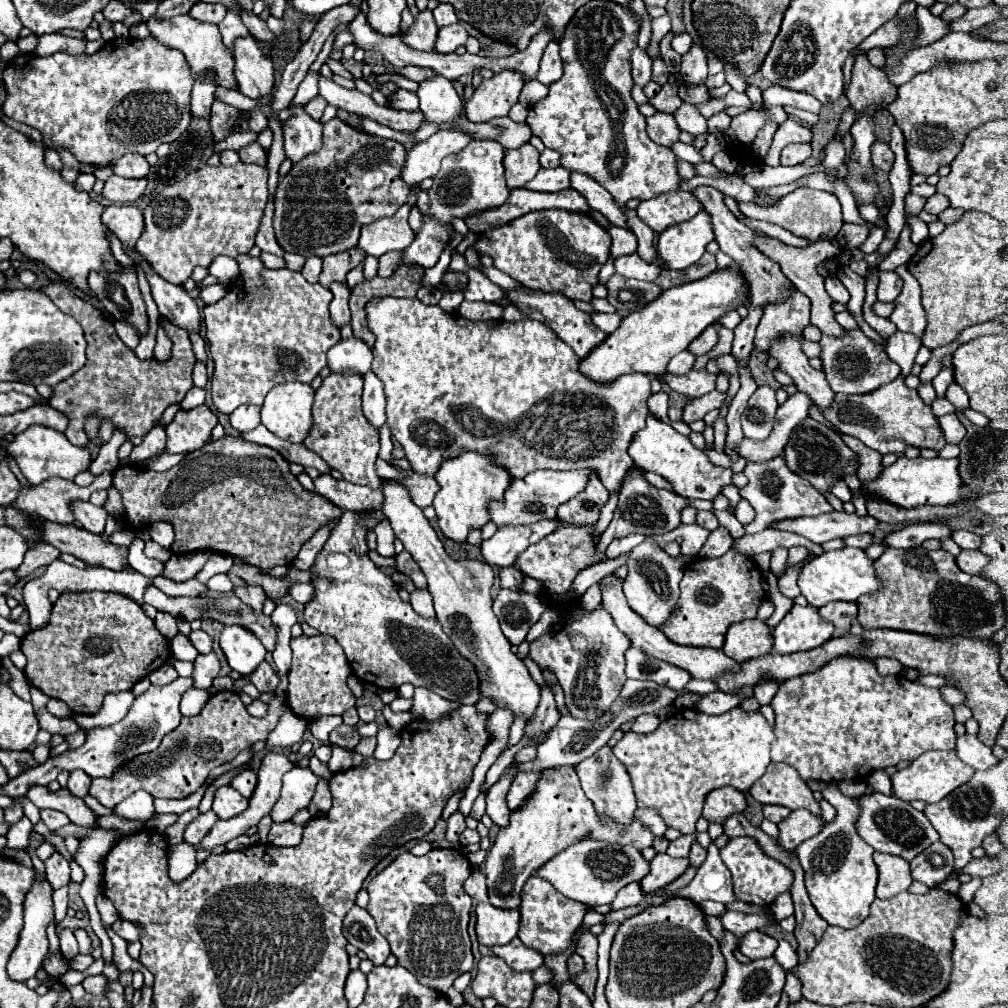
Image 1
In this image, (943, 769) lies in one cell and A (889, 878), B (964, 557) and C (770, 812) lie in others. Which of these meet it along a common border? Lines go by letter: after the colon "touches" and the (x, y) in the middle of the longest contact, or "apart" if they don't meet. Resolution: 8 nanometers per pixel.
A: apart
B: apart
C: apart

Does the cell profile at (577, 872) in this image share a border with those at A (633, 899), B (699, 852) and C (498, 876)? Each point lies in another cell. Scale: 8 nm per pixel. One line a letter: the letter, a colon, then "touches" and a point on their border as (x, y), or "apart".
A: touches (621, 888)
B: apart
C: touches (584, 839)

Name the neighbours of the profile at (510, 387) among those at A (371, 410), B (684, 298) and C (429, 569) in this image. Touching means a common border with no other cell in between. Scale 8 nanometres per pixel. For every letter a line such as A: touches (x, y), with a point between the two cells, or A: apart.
A: touches (383, 391)
B: touches (609, 381)
C: apart

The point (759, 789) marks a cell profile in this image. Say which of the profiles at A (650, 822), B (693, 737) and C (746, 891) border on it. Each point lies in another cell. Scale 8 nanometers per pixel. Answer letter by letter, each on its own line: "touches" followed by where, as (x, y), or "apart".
A: apart
B: touches (760, 777)
C: apart

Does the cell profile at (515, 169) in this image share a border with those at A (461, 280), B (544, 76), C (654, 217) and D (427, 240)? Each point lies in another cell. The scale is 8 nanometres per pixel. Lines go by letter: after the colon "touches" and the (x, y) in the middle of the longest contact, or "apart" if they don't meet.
A: apart
B: apart
C: apart
D: touches (504, 171)

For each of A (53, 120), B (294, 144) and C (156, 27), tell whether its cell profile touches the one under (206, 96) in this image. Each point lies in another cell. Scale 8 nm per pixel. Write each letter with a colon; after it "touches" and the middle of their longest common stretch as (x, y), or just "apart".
A: touches (189, 99)
B: apart
C: touches (206, 76)

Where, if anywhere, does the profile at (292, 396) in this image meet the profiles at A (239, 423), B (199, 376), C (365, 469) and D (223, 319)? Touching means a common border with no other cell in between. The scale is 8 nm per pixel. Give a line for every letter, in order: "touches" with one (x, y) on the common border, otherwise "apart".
A: touches (260, 414)
B: apart
C: touches (312, 417)
D: touches (282, 383)

